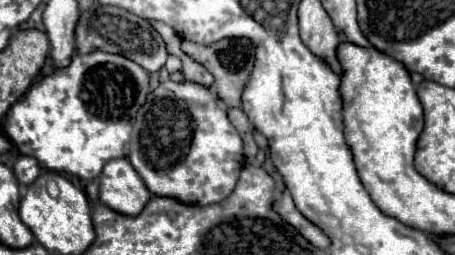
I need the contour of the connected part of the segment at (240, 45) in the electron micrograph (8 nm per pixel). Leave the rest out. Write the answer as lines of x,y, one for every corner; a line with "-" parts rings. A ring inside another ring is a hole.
244,37
242,39
222,39
212,45
182,41
182,51
188,53
198,63
202,63
214,75
214,81
216,81
214,91
222,103
226,103
228,107
242,107
242,93
254,71
254,61
256,61
256,55
254,55
256,47
250,39
244,39

